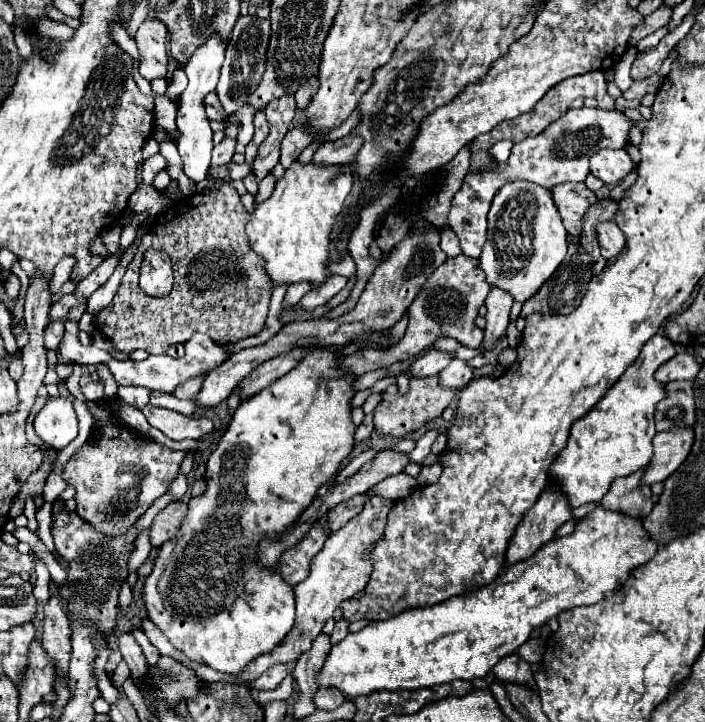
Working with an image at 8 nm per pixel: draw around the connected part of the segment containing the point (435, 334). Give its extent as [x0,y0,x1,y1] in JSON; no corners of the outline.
[341,255,491,375]

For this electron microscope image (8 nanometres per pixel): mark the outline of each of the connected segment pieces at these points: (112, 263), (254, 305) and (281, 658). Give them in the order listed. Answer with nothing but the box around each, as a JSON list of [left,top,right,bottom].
[[75,251,123,297],[95,185,273,355],[237,495,393,681]]

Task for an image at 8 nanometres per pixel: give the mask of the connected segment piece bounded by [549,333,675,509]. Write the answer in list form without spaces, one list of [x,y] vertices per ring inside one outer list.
[[[661,333],[653,335],[643,345],[635,363],[625,369],[611,389],[607,389],[605,397],[587,415],[571,425],[569,441],[549,469],[551,483],[567,497],[571,509],[587,503],[599,503],[613,479],[627,477],[637,469],[647,467],[651,461],[651,439],[655,435],[653,413],[655,405],[665,397],[663,383],[655,381],[653,373],[673,355],[675,345]]]

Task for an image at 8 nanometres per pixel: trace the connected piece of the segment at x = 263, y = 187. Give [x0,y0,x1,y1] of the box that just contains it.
[255,175,275,203]

